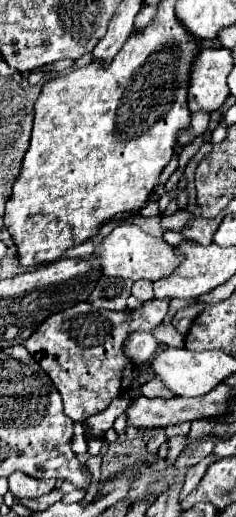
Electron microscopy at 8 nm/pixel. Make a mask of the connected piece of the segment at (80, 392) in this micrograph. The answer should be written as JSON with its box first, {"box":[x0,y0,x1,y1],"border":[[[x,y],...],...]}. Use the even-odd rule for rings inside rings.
{"box":[24,299,170,423],"border":[[[170,299],[146,301],[140,309],[132,311],[132,317],[128,319],[128,311],[100,311],[88,303],[78,303],[50,315],[42,325],[38,325],[30,339],[24,341],[28,353],[34,355],[60,391],[64,413],[74,423],[84,423],[88,417],[104,411],[110,401],[123,391],[122,385],[129,383],[125,388],[131,388],[135,366],[126,359],[122,343],[132,331],[152,331],[152,327],[162,323],[168,313],[168,305]]]}

